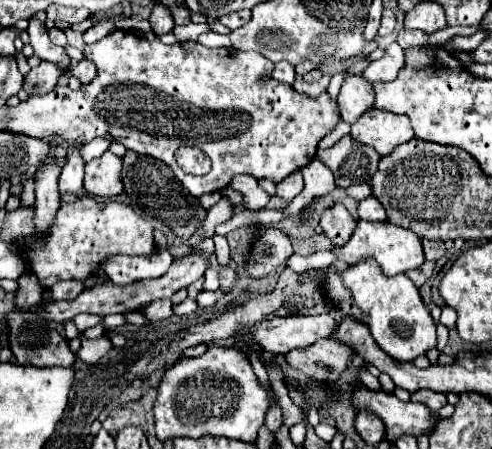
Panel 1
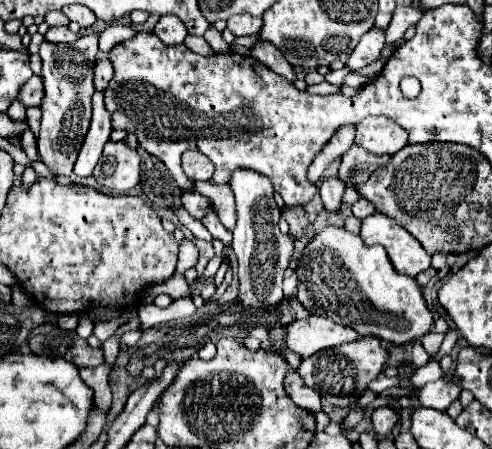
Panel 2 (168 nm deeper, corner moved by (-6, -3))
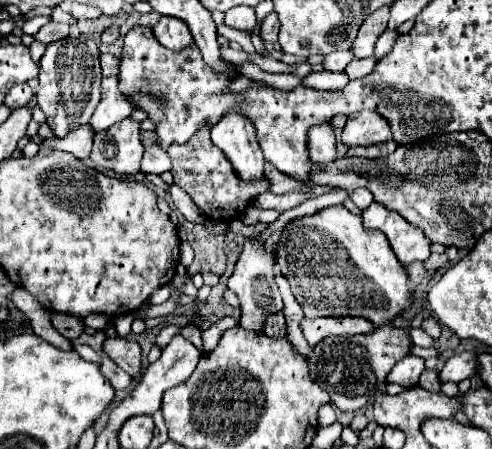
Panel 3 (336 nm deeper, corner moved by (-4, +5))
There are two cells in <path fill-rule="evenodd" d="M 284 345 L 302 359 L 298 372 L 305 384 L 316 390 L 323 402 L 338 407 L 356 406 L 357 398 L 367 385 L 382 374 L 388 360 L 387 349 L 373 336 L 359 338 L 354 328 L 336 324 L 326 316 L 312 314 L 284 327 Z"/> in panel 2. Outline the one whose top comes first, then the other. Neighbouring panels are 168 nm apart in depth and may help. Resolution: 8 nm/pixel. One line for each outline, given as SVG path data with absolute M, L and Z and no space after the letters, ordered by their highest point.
M318 314L290 322L285 325L283 333L286 349L299 355L301 359L309 358L326 348L348 344L360 336L354 328L343 327Z
M364 336L348 344L326 348L315 352L309 358L302 359L298 372L305 384L316 390L323 402L338 407L356 406L357 398L365 392L367 385L382 374L388 360L387 349L381 346L381 340L373 336Z

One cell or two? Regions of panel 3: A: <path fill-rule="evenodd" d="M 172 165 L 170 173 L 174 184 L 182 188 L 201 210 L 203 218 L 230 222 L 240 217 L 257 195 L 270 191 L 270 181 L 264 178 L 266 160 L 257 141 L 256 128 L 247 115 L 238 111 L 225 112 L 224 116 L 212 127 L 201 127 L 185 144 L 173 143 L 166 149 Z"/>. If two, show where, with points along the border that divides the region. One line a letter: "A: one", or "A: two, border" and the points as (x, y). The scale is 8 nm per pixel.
A: two, border (211, 127), (209, 138), (224, 154), (233, 172), (243, 182), (251, 182), (263, 177)

